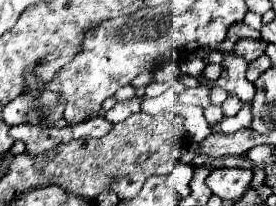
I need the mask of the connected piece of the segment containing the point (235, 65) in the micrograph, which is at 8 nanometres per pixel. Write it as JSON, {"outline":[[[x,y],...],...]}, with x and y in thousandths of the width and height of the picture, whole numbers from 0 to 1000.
{"outline":[[[812,257],[804,316],[819,325],[819,354],[804,345],[804,374],[775,393],[775,422],[812,432],[826,461],[848,461],[870,481],[877,510],[906,510],[920,481],[920,413],[891,383],[891,306],[870,277],[841,277],[841,257]]]}

